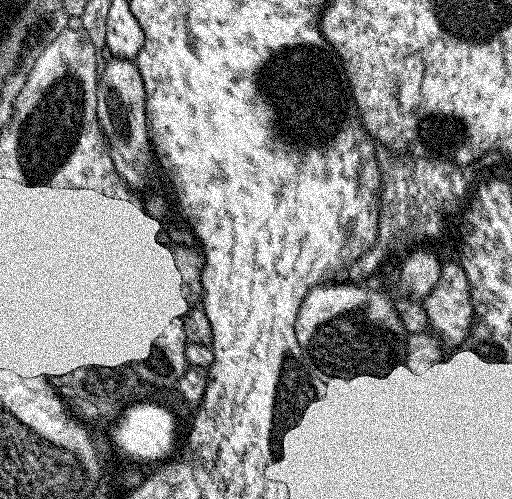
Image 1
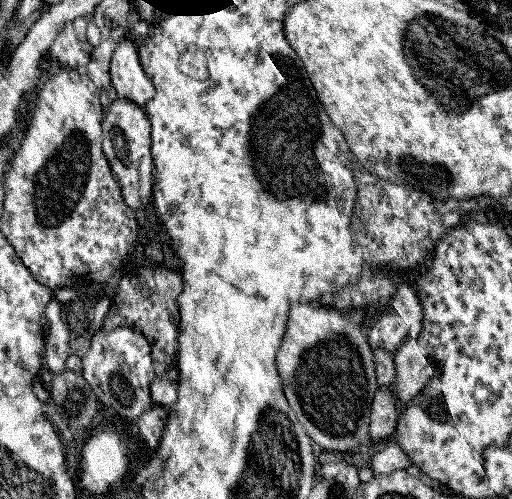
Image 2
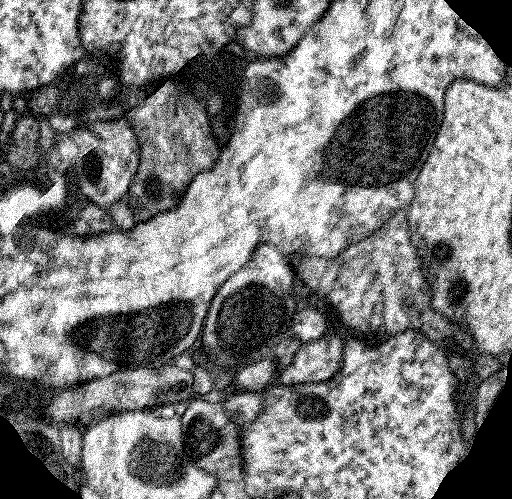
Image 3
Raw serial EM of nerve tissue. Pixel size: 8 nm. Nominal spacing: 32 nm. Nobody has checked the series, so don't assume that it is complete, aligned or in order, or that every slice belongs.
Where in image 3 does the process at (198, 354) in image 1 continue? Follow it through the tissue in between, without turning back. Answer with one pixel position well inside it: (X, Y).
(122, 216)

